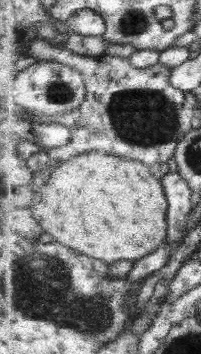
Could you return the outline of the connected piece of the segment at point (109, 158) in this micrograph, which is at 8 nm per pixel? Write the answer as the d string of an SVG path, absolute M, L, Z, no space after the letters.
M93 150L60 162L40 192L20 193L18 198L32 208L48 239L108 265L122 260L140 261L156 253L167 241L169 200L165 188L151 168L140 161Z

